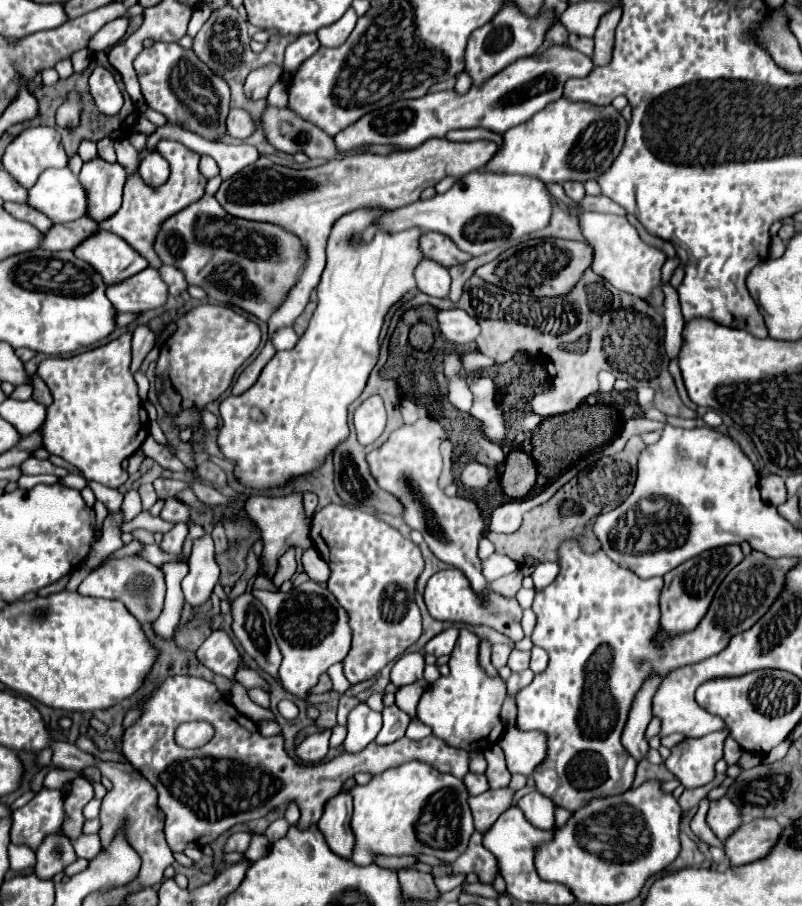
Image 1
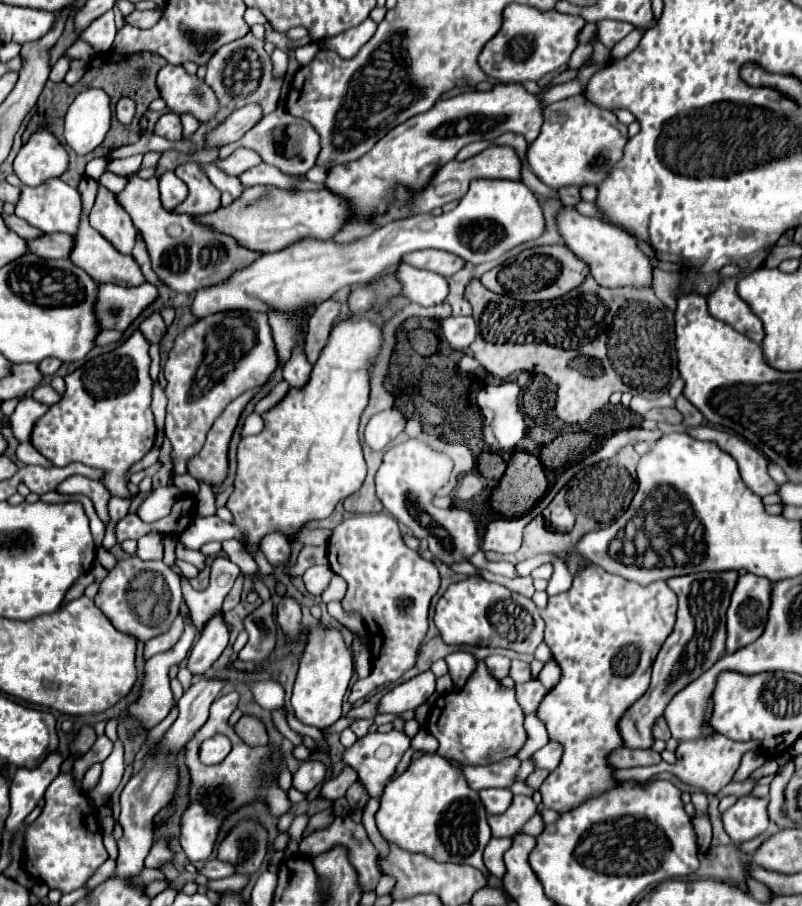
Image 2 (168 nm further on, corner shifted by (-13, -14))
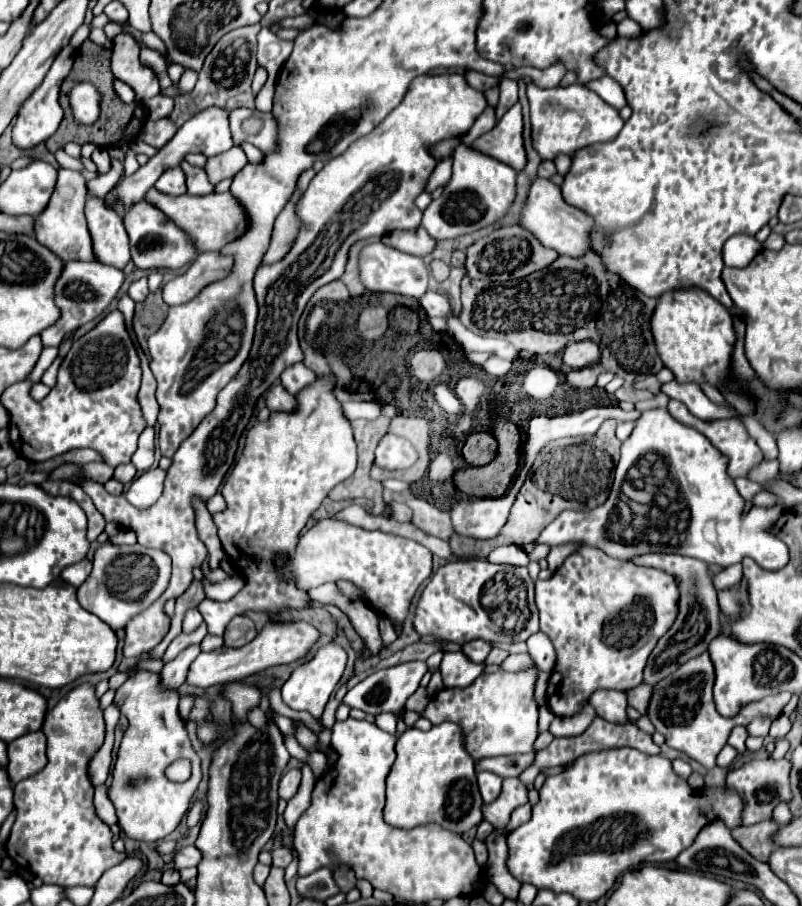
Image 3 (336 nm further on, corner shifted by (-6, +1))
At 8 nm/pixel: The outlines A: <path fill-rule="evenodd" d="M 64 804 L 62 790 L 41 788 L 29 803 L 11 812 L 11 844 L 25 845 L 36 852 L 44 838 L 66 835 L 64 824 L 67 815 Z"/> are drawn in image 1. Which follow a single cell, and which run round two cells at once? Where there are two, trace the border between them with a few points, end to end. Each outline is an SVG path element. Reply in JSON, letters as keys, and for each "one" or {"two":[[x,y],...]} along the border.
{"A":"one"}

